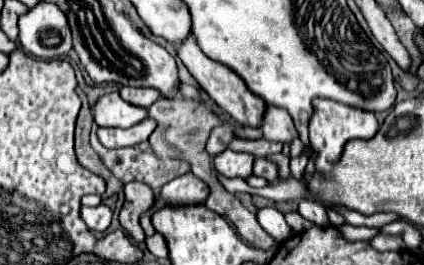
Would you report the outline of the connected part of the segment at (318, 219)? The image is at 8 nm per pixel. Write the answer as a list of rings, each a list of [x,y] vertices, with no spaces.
[[[300,199],[298,213],[300,213],[304,219],[312,221],[314,225],[318,225],[318,227],[328,227],[328,225],[330,225],[328,215],[326,215],[326,209],[324,209],[322,205],[318,205],[318,203],[308,201],[308,199]]]

